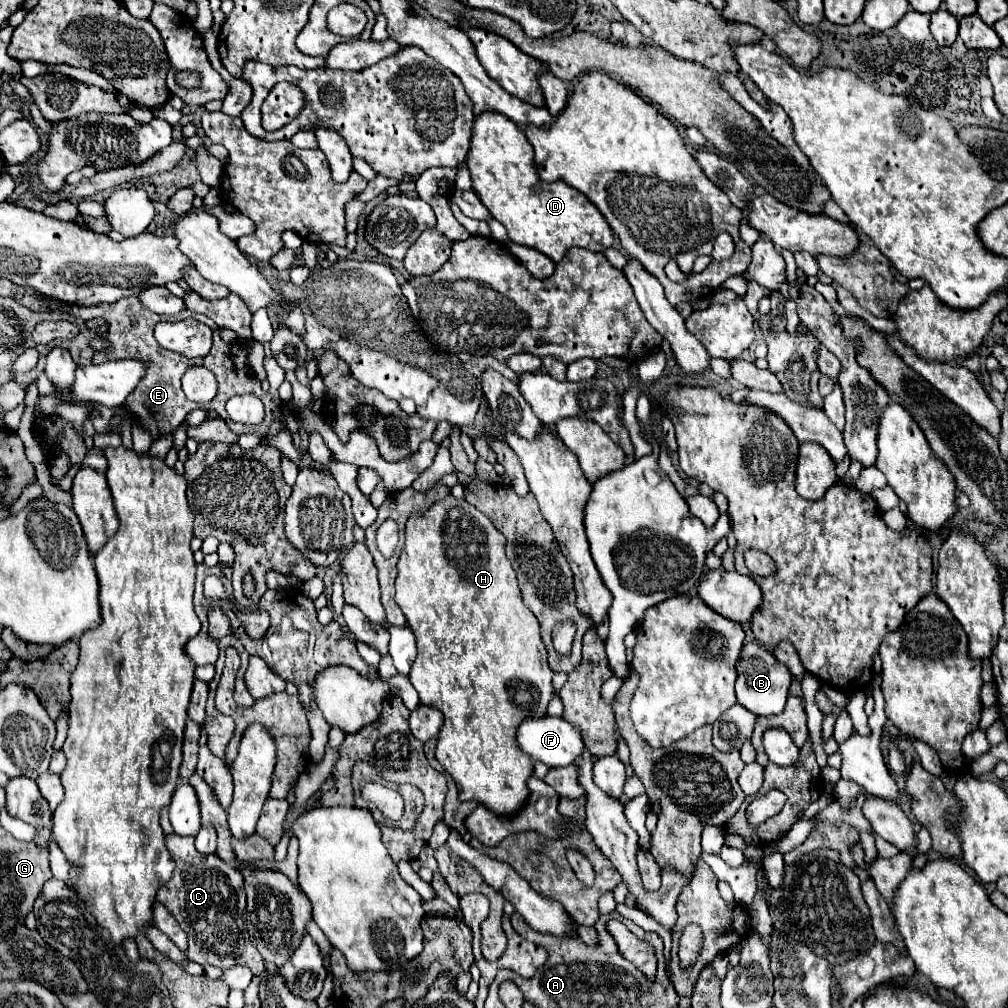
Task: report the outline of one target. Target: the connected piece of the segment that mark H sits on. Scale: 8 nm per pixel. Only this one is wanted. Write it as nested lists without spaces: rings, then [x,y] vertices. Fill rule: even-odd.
[[[448,494],[444,500],[432,504],[432,508],[416,512],[408,518],[406,528],[404,528],[404,548],[400,552],[400,560],[398,560],[398,576],[396,576],[396,604],[400,606],[400,610],[406,616],[406,624],[412,628],[416,642],[418,642],[418,656],[412,664],[410,670],[410,682],[416,688],[420,702],[438,708],[444,714],[444,724],[440,728],[438,734],[438,746],[436,746],[436,758],[438,762],[450,772],[450,776],[454,778],[456,786],[458,786],[458,798],[460,800],[476,800],[482,806],[486,806],[488,810],[496,812],[496,814],[512,814],[518,812],[524,804],[524,800],[528,798],[528,788],[526,788],[526,780],[532,776],[532,760],[528,756],[524,756],[524,752],[520,752],[520,748],[516,746],[516,728],[518,724],[528,718],[528,716],[544,716],[546,714],[546,706],[550,702],[550,698],[556,694],[552,690],[552,670],[548,668],[548,654],[546,648],[540,640],[540,628],[538,628],[538,620],[536,616],[524,606],[522,598],[520,598],[520,588],[516,582],[516,572],[504,552],[506,548],[506,540],[504,536],[496,530],[496,526],[488,520],[486,514],[482,514],[480,510],[476,510],[472,504],[468,504],[466,500],[458,500],[452,494]]]

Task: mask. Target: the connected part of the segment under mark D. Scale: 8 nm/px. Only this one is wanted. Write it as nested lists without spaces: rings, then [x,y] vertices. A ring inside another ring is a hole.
[[[482,112],[476,118],[466,166],[472,176],[472,190],[492,216],[504,224],[512,242],[536,248],[554,262],[560,262],[574,246],[590,252],[604,252],[612,246],[612,228],[582,192],[564,182],[538,186],[534,148],[524,132],[506,116]]]

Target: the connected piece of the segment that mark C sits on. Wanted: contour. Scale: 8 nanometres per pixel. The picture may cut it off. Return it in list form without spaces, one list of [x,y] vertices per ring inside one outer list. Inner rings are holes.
[[[170,834],[166,836],[166,848],[176,862],[176,868],[172,878],[160,886],[156,898],[172,912],[182,930],[188,934],[188,960],[202,966],[212,964],[222,970],[236,964],[246,964],[256,976],[264,972],[264,960],[252,946],[246,930],[246,894],[242,872],[224,864],[224,860],[216,854],[200,856],[194,848],[192,836]]]

